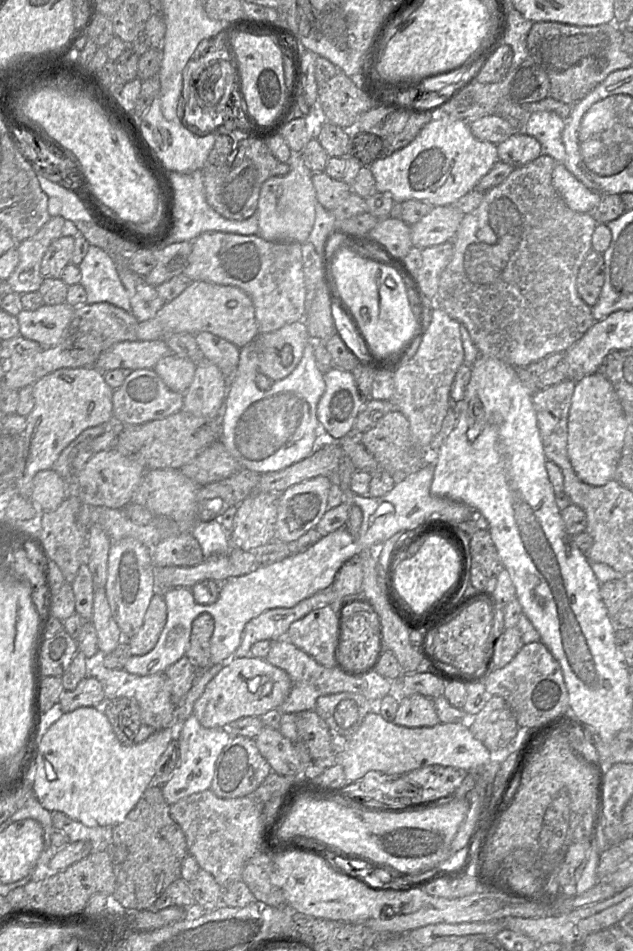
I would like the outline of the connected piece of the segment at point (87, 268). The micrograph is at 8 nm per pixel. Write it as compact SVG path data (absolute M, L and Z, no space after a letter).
M90 245L78 268L81 272L79 284L86 291L87 304L106 302L131 312L129 296L119 278L113 257L101 248Z

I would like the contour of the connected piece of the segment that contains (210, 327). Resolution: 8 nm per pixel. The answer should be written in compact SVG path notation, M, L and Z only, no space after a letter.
M192 281L179 296L164 303L153 318L139 322L136 340L161 340L175 333L195 335L200 332L212 333L238 348L252 343L259 335L252 300L236 286Z

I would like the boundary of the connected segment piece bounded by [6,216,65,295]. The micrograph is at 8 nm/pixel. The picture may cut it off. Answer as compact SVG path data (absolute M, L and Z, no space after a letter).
M51 217L33 236L18 243L19 262L7 279L8 289L20 295L39 290L43 277L40 273L43 256L50 244L62 236L65 219Z

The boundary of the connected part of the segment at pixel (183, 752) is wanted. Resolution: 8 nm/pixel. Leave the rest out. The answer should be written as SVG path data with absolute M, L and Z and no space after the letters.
M191 714L177 727L179 758L169 780L161 786L168 805L182 798L210 789L214 776L215 763L223 748L229 743L231 733L227 728L205 728Z

